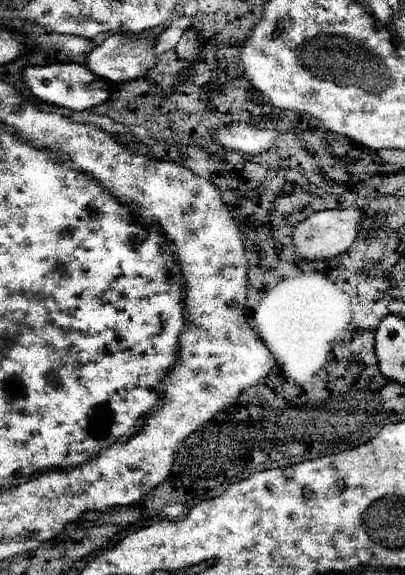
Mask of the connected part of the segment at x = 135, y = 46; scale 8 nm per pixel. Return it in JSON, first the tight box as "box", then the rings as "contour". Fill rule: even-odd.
{"box":[87,33,157,83],"contour":[[[117,33],[107,37],[87,57],[87,67],[109,83],[125,83],[145,77],[157,63],[155,39],[131,39],[129,35]]]}

